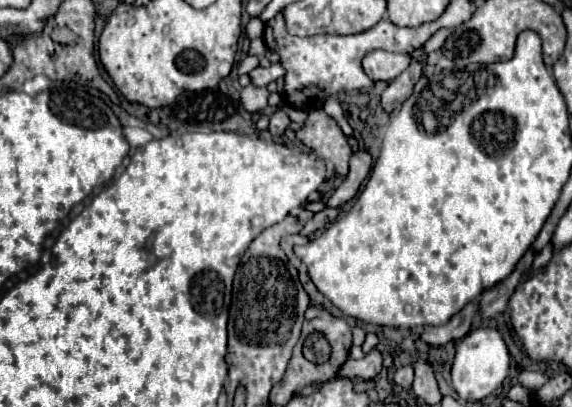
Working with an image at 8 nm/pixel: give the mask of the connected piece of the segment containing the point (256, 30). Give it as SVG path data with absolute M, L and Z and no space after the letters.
M253 17L253 19L247 23L245 35L247 35L251 41L263 35L263 21L261 21L261 17Z

